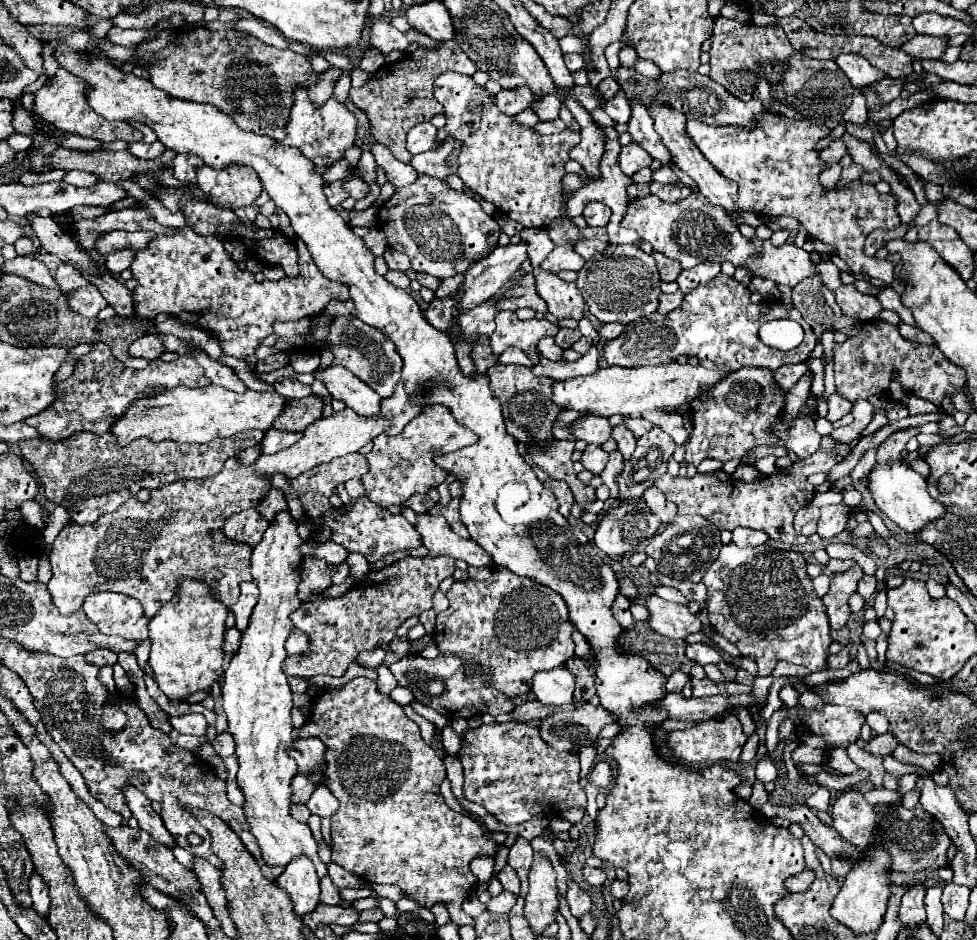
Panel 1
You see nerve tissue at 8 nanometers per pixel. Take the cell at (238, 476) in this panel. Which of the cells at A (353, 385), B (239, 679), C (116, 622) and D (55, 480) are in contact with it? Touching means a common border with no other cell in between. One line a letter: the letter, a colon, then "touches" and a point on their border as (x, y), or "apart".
A: touches (364, 414)
B: touches (250, 564)
C: touches (118, 593)
D: touches (195, 478)

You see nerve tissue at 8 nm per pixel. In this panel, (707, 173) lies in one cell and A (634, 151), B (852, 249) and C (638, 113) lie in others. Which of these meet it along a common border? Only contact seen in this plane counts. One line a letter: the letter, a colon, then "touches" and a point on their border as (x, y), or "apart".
A: apart
B: touches (720, 173)
C: touches (658, 135)

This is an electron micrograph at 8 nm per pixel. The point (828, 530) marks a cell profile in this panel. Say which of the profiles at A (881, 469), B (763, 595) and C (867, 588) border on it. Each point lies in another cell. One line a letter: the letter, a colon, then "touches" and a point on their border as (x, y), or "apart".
A: apart
B: apart
C: apart

